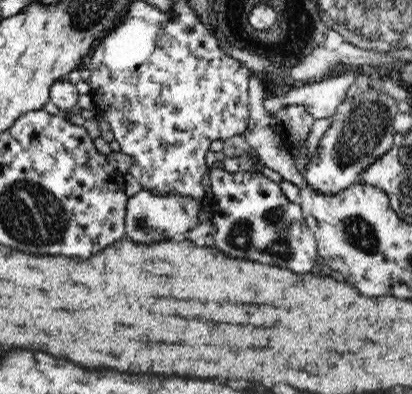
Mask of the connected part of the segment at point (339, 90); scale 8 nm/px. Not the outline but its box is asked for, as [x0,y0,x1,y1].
[263,67,366,120]

